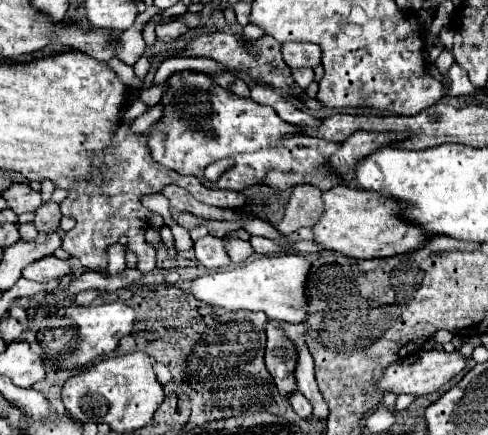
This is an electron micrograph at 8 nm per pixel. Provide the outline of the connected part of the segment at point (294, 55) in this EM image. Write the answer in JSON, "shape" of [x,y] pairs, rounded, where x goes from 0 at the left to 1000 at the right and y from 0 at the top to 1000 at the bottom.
{"shape":[[[582,99],[578,131],[590,154],[648,154],[656,149],[660,117],[643,99]]]}

